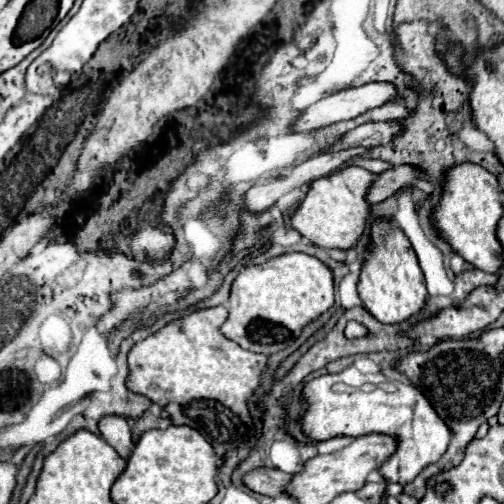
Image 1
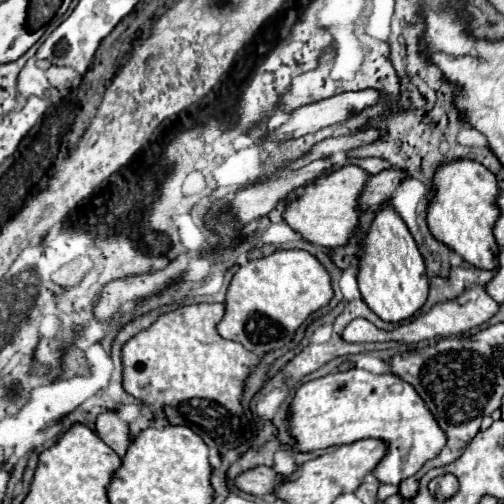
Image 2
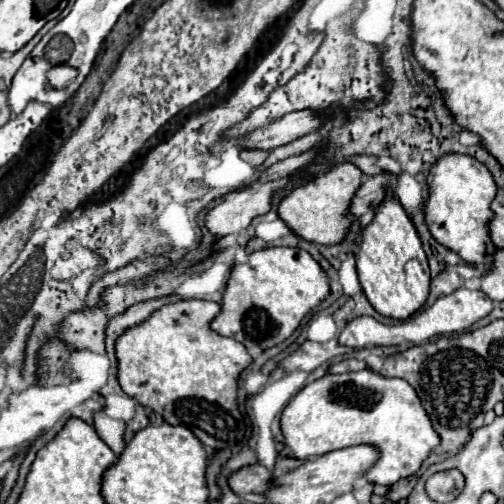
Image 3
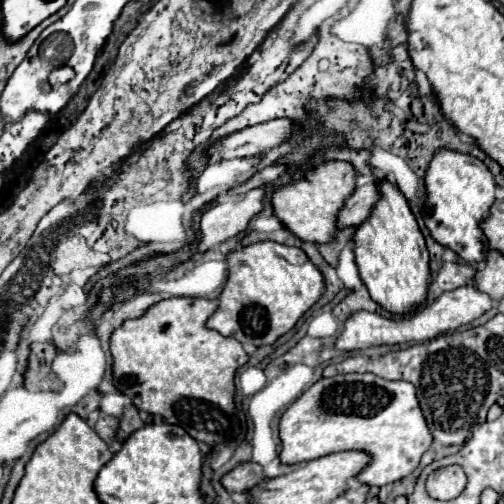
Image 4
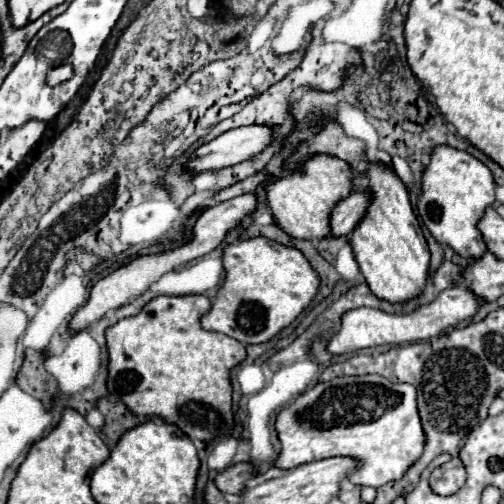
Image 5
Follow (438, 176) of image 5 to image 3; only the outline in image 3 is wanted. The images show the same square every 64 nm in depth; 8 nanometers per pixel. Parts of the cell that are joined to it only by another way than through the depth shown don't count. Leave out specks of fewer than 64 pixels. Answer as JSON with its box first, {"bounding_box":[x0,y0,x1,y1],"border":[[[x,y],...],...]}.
{"bounding_box":[424,154,498,266],"border":[[[452,154],[452,156],[444,156],[444,160],[438,160],[432,168],[430,196],[424,208],[426,224],[434,240],[454,250],[468,264],[492,266],[492,256],[496,252],[496,246],[490,240],[488,222],[494,216],[494,212],[490,210],[490,202],[494,200],[496,190],[498,186],[492,174],[476,158]]]}

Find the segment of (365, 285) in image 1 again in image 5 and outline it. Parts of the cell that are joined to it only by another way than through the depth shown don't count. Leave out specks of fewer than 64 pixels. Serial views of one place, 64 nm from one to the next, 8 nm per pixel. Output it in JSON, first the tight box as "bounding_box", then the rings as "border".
{"bounding_box":[350,164,430,304],"border":[[[368,164],[362,174],[370,180],[368,192],[372,192],[372,204],[364,220],[354,228],[350,244],[372,294],[390,304],[402,304],[422,294],[428,278],[430,252],[400,178],[390,168],[378,164]]]}

